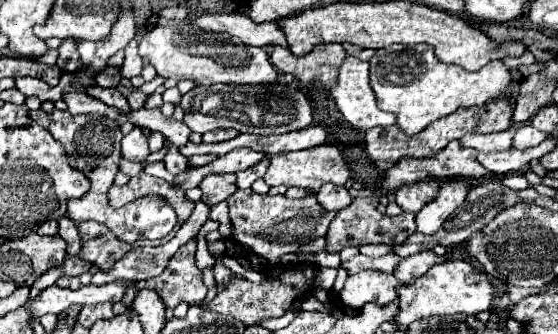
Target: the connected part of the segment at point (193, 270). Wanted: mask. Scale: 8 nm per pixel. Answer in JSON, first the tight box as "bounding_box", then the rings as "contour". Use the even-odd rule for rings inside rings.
{"bounding_box":[139,240,207,308],"contour":[[[195,240],[187,242],[169,262],[165,274],[141,282],[139,288],[155,290],[165,308],[175,308],[181,302],[199,306],[207,296],[207,286],[201,280],[201,270],[195,264]]]}

